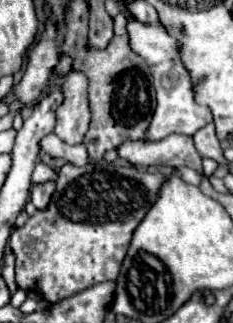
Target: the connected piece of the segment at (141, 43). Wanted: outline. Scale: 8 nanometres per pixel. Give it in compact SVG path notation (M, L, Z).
M127 18L127 34L131 40L131 50L139 54L151 68L151 74L155 78L155 90L157 90L157 108L153 112L153 120L145 132L147 142L157 142L163 140L169 134L185 134L193 136L197 130L213 122L213 116L209 108L195 104L193 100L193 90L191 90L191 80L189 72L185 72L185 66L181 64L179 52L177 52L177 42L173 36L165 32L161 26L151 26L143 24L135 18Z

